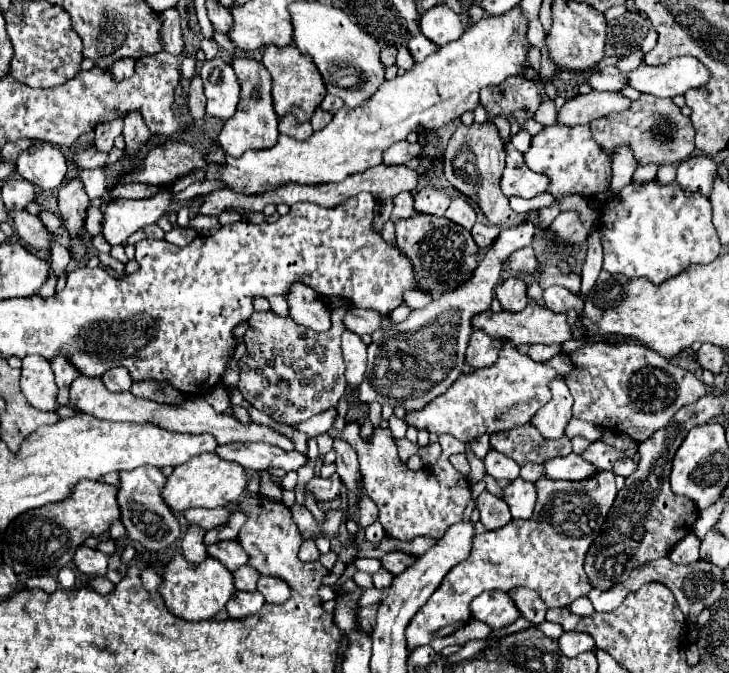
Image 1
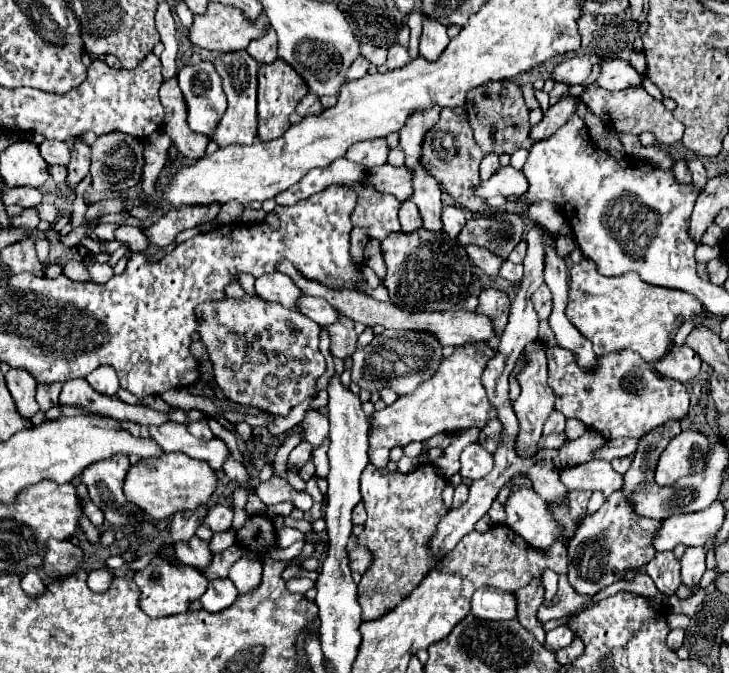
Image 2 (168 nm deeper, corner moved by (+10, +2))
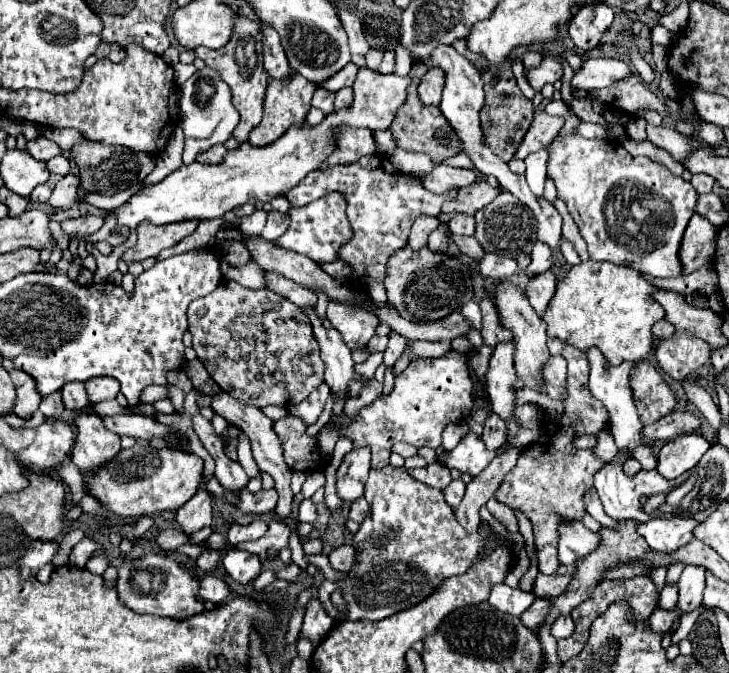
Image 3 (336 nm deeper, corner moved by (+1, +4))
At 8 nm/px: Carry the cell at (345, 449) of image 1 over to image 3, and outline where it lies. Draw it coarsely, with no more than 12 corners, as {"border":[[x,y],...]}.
{"border":[[321,383],[307,399],[289,407],[307,425],[319,419],[329,387]]}

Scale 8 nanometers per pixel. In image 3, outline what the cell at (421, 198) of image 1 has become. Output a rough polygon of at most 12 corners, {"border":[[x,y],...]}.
{"border":[[417,217],[411,227],[407,247],[419,251],[427,237],[439,227],[435,217]]}

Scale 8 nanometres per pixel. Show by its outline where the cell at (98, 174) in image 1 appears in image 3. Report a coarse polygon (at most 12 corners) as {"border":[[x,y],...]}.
{"border":[[63,155],[51,157],[47,169],[57,175],[67,175],[71,161]]}

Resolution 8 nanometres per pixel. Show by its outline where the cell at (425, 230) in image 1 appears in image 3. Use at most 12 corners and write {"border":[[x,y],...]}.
{"border":[[399,249],[383,285],[413,323],[473,299],[469,257]]}

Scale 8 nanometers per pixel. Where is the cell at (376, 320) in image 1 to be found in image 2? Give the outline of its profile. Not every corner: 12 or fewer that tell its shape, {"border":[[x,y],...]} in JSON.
{"border":[[300,299],[300,311],[320,325],[332,325],[340,313],[328,301]]}

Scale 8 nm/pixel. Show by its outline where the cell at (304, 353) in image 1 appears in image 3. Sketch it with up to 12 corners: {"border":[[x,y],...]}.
{"border":[[221,281],[189,303],[193,349],[247,405],[323,381],[297,305]]}

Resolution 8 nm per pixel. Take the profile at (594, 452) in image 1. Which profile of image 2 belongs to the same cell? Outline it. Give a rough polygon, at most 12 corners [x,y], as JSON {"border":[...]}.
{"border":[[610,439],[594,459],[612,461],[636,451],[638,439]]}

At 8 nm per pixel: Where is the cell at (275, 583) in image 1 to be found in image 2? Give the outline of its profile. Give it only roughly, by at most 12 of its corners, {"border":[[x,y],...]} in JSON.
{"border":[[242,555],[228,575],[240,593],[262,583],[262,563]]}

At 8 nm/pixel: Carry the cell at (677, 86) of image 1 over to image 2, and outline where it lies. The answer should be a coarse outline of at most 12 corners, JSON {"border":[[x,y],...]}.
{"border":[[624,59],[602,63],[598,85],[608,91],[642,87],[642,75]]}

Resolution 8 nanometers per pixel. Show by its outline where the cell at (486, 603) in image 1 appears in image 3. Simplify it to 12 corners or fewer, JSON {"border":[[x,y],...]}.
{"border":[[493,585],[489,603],[509,615],[521,615],[533,593]]}

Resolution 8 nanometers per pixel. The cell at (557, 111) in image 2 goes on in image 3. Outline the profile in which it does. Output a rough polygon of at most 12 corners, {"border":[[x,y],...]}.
{"border":[[535,111],[515,159],[551,145],[563,117]]}

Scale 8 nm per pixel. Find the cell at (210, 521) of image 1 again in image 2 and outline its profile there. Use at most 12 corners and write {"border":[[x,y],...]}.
{"border":[[214,505],[202,525],[216,531],[232,527],[232,509]]}

